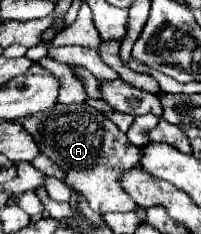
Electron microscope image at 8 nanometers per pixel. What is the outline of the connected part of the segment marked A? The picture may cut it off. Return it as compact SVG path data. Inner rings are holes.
M54 103L42 113L22 117L20 123L34 137L40 151L66 171L64 183L74 191L80 191L96 213L136 209L136 203L118 185L118 177L122 171L140 165L142 151L140 147L130 145L126 135L90 103Z

